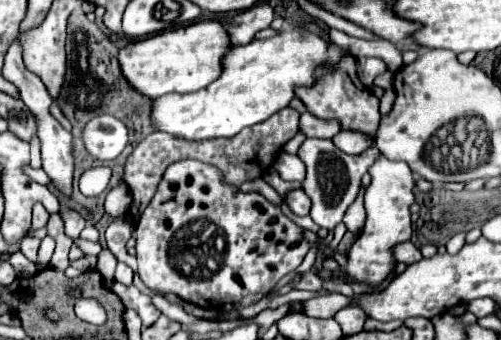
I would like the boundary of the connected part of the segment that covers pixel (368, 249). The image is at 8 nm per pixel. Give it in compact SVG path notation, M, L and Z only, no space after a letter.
M383 154L375 160L375 164L369 168L371 174L371 184L365 190L365 210L367 210L367 222L365 228L359 232L357 240L353 242L353 246L349 248L347 254L347 264L341 268L343 272L331 272L325 268L317 270L317 276L325 282L325 290L327 292L335 292L333 288L333 278L339 278L345 284L351 282L361 282L371 286L373 290L377 290L393 272L397 260L393 256L393 248L401 242L411 240L413 228L411 228L411 212L409 206L413 204L413 188L415 188L415 180L413 180L413 172L405 162L393 162L389 158L385 158Z

